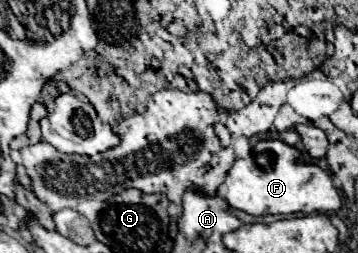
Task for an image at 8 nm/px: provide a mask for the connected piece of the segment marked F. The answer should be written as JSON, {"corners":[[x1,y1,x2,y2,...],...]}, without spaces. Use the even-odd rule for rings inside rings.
{"corners":[[281,139,259,141,249,157,235,159,225,179,223,197,233,209,243,209,251,215,337,211,341,207,341,193,335,189,329,171,317,163,299,161,299,157,301,153]]}

